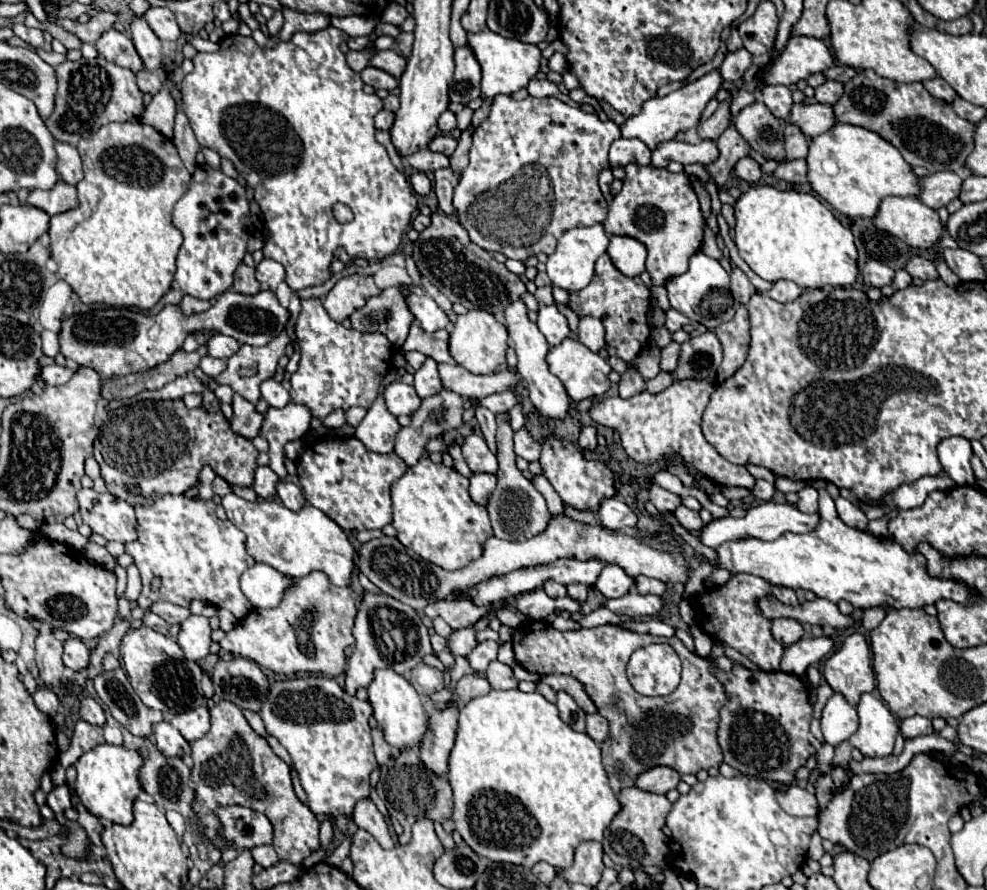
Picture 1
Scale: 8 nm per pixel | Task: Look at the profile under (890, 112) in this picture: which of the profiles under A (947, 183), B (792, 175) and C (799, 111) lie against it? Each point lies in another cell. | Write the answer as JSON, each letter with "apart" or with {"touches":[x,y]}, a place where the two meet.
{"A":{"touches":[948,170]},"B":"apart","C":{"touches":[833,113]}}

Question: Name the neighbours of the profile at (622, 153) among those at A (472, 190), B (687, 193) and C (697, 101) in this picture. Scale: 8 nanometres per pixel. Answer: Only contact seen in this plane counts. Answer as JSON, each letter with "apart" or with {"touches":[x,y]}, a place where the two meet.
{"A":{"touches":[609,149]},"B":{"touches":[636,163]},"C":{"touches":[639,140]}}

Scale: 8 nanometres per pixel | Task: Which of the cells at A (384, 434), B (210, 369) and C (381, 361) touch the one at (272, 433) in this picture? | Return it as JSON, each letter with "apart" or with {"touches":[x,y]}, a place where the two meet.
{"A":"apart","B":"apart","C":{"touches":[305,406]}}

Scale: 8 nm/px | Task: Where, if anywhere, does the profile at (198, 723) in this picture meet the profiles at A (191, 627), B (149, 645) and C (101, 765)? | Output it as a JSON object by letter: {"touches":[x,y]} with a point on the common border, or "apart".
{"A":"apart","B":{"touches":[189,710]},"C":"apart"}

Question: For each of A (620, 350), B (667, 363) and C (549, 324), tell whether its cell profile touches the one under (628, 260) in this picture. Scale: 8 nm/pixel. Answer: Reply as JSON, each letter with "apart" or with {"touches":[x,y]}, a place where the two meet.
{"A":{"touches":[617,268]},"B":"apart","C":"apart"}

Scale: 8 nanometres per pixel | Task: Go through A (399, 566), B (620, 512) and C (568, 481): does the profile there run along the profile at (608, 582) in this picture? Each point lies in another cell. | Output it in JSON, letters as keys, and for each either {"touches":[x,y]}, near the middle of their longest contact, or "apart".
{"A":{"touches":[621,569]},"B":"apart","C":"apart"}

